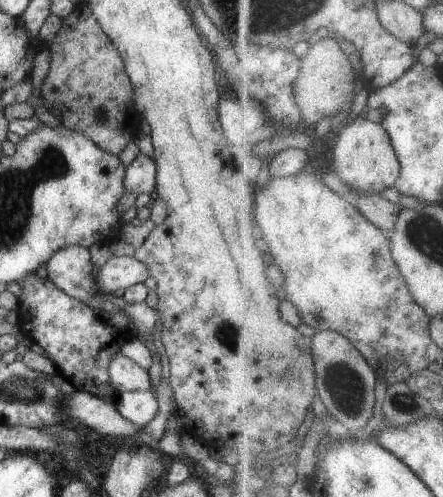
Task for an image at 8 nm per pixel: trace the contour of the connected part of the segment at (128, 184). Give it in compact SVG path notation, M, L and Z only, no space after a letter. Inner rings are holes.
M140 152L132 163L125 167L123 180L126 191L138 196L145 192L154 196L157 164L151 156Z

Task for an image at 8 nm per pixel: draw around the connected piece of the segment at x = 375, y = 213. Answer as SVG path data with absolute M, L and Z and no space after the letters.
M384 195L354 198L358 208L380 228L392 234L397 227L397 222L402 210Z

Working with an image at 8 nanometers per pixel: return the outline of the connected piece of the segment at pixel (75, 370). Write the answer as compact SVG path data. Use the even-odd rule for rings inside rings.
M36 274L26 275L18 281L22 285L17 308L20 332L46 352L57 374L76 390L114 404L115 390L107 368L131 335L100 318L91 306L69 297L50 279L40 279Z

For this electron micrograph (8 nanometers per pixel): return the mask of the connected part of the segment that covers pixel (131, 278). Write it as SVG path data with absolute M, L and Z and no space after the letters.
M112 257L100 270L96 270L96 287L111 295L115 290L144 283L151 276L148 267L136 257Z

